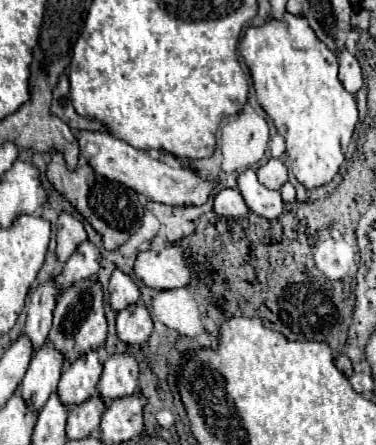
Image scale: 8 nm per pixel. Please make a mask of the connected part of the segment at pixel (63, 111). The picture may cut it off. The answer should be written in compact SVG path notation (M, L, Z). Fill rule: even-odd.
M66 74L62 76L62 80L58 82L58 86L54 88L54 96L52 96L52 112L62 118L72 130L90 130L90 132L110 132L106 128L106 124L98 122L98 120L90 120L80 116L70 100L70 90L68 90L68 80Z

